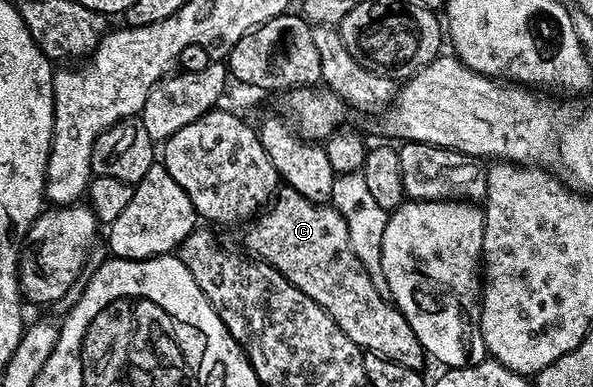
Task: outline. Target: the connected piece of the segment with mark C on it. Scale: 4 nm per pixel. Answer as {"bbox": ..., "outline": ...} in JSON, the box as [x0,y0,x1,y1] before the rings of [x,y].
{"bbox":[242,185,425,369],"outline":[[[284,185],[247,228],[242,245],[254,257],[277,268],[277,272],[301,288],[305,296],[321,304],[321,308],[333,316],[341,332],[345,332],[360,350],[379,354],[405,368],[424,369],[425,351],[413,328],[409,328],[409,320],[405,320],[398,305],[377,292],[365,264],[357,260],[357,252],[353,252],[353,244],[349,244],[349,228],[334,206],[305,200],[301,192]]]}

